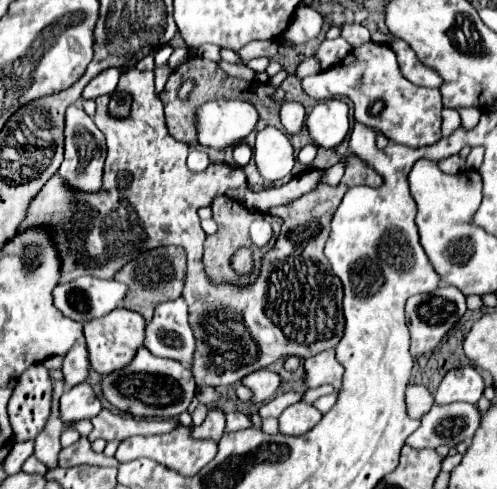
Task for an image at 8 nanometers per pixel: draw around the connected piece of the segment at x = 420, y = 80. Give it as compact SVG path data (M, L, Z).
M396 40L396 42L392 42L392 48L398 56L398 64L400 64L400 70L402 70L406 80L426 88L439 88L441 86L443 83L441 77L433 69L420 64L420 60L416 58L416 54L412 52L412 48L406 42Z

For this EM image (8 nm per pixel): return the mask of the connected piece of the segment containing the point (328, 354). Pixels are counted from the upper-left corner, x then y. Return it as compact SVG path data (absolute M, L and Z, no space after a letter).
M326 350L308 360L306 384L308 384L308 388L332 384L336 390L340 390L342 374L344 374L344 368L340 368L340 364L336 362L334 350Z

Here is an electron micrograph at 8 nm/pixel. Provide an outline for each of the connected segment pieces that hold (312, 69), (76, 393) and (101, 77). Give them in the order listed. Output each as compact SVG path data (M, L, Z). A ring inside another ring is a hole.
M310 56L310 58L306 58L300 66L298 66L298 72L296 72L296 76L298 78L304 78L304 76L310 76L310 74L318 74L322 68L320 68L320 60L316 58L316 56Z
M82 382L66 390L60 398L60 418L64 426L72 426L80 420L90 420L102 410L100 400L94 396L90 384Z
M106 68L104 72L96 74L96 76L88 82L88 86L84 88L82 98L94 100L94 98L98 98L98 96L102 96L102 94L114 92L114 88L116 88L116 84L118 84L118 76L120 76L120 70L118 70L118 68Z

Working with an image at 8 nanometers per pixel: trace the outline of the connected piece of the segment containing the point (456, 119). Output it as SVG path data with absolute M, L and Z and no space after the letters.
M444 108L444 110L442 110L442 136L452 134L458 126L460 126L460 116L458 116L458 112L452 110L452 108Z

